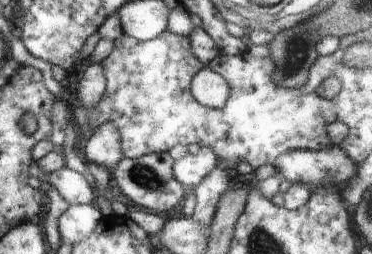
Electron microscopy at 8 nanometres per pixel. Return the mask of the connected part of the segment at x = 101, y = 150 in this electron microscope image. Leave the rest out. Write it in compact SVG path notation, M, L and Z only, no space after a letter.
M103 123L93 131L91 139L86 141L85 162L97 163L99 167L105 167L107 173L112 176L115 167L124 158L120 148L121 140L117 127L113 127L111 123Z

